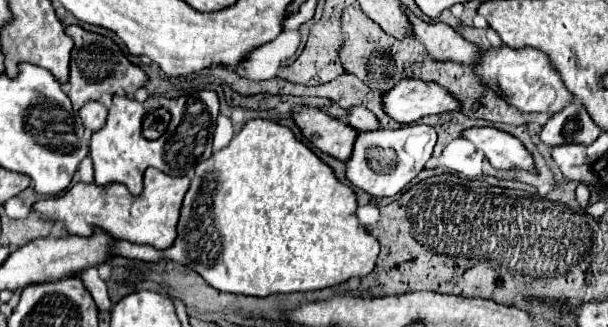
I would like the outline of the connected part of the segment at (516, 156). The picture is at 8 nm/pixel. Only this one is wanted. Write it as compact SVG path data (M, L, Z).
M470 127L462 131L462 137L466 137L468 141L472 141L476 145L476 149L480 149L484 153L484 157L492 163L492 167L496 169L532 169L532 155L526 151L526 147L522 145L520 139L516 139L510 133L498 131L494 127Z

